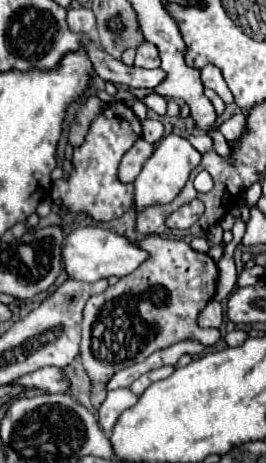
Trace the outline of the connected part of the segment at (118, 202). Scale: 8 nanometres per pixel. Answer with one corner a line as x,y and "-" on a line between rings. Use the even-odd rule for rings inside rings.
126,102
106,104
102,112
92,120
84,144
74,148
72,174
52,184
52,200
56,202
60,198
66,212
86,212
96,222
112,222
120,218
132,206
134,186
118,182
118,162
140,136
142,124
132,108
126,106

